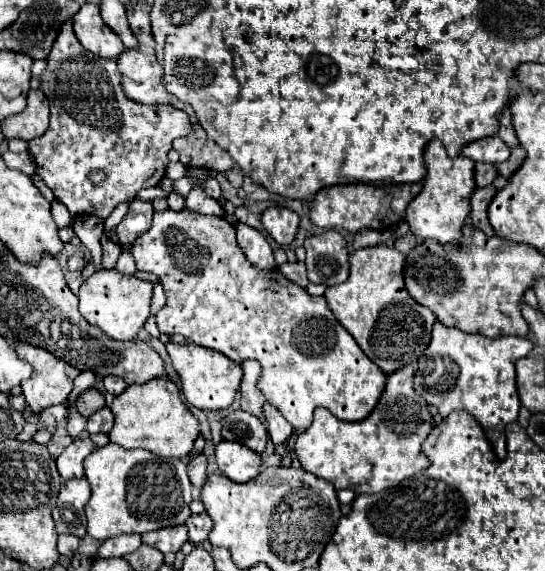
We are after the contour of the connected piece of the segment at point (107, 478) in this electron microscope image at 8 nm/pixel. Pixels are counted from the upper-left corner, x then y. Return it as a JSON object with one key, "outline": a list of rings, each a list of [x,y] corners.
{"outline":[[[116,444],[96,448],[84,460],[86,480],[92,488],[92,498],[86,504],[88,534],[96,540],[106,540],[116,534],[146,534],[166,526],[184,524],[190,512],[190,478],[186,464],[178,458],[162,460],[146,450],[124,450]]]}

